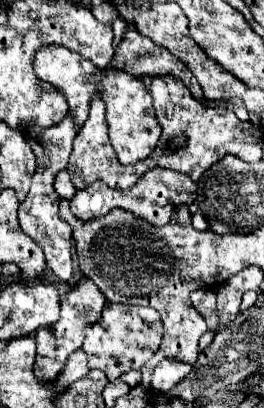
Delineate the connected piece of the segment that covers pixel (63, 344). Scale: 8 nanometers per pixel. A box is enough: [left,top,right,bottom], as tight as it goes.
[33,280,105,380]

